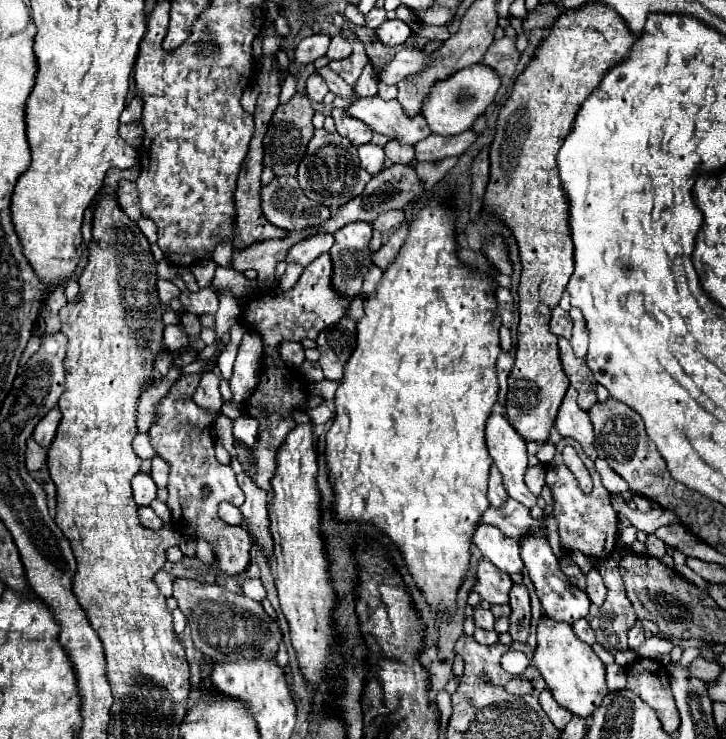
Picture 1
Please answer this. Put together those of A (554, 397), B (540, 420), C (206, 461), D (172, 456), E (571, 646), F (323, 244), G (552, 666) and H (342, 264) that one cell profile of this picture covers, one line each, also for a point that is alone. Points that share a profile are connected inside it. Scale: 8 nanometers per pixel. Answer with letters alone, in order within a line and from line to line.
A B
C D
E G
F
H

